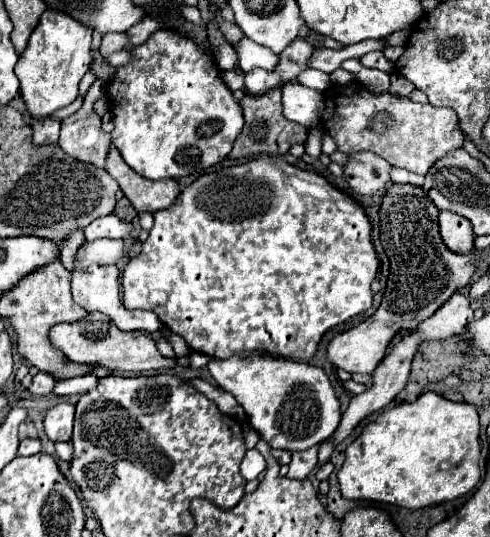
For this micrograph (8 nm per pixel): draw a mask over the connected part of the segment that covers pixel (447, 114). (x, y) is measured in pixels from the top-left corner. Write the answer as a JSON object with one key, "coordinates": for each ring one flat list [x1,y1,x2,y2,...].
{"coordinates":[[347,90,349,94,331,96,333,106,325,108,323,128,331,134,339,152,351,154,369,150,387,160,393,166,407,168,417,174,427,174,435,160,443,158,453,148,463,146,463,134,459,130,457,114,451,108,437,108,431,104,417,104,403,96,373,94,369,90]]}

